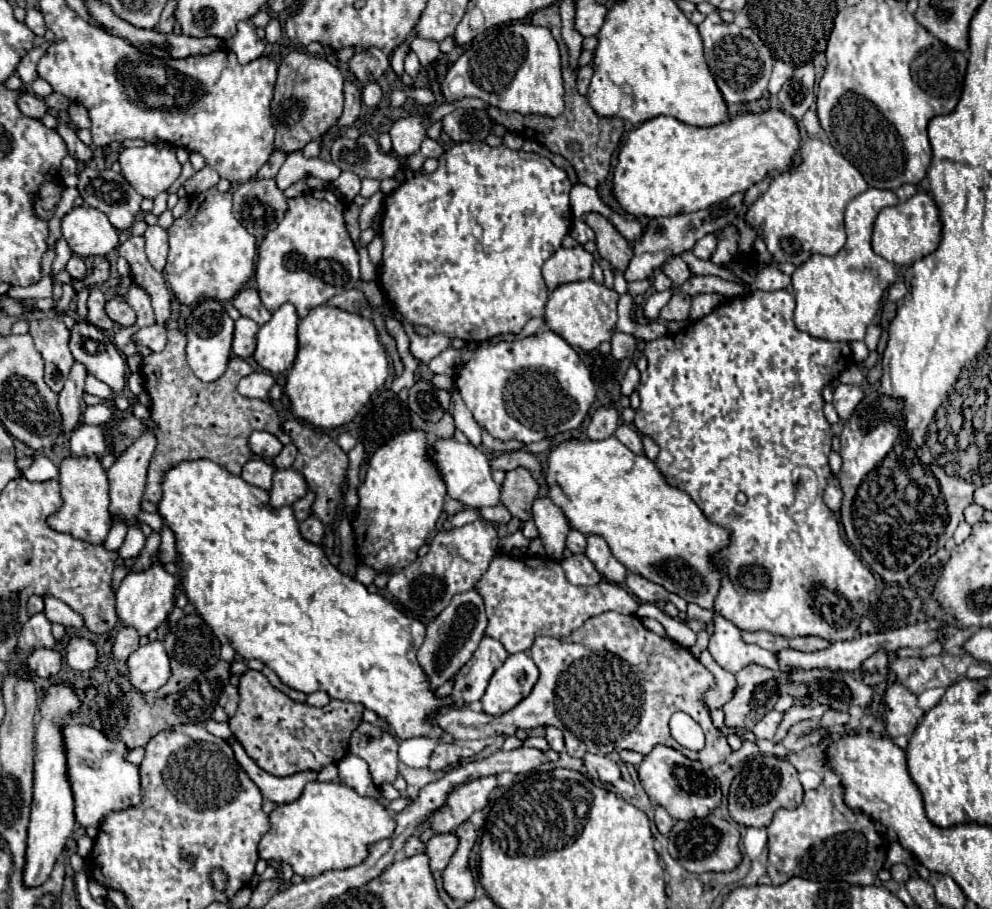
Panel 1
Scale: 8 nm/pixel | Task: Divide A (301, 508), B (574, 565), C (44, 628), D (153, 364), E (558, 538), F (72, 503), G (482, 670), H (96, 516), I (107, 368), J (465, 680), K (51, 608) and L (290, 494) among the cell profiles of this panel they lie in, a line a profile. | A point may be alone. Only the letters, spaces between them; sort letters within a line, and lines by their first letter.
A
B
C
D
E
F H
G J
I
K
L

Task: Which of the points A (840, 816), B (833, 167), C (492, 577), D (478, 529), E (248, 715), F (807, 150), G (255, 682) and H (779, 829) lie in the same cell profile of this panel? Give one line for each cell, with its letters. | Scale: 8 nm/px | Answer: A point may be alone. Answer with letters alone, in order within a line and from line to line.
A H
B F
C
D
E G

